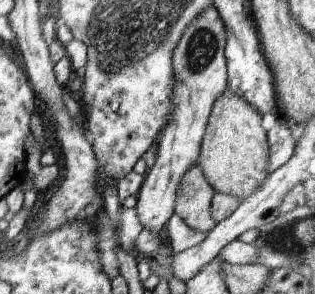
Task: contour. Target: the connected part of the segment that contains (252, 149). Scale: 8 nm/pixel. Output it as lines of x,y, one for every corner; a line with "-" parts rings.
232,90
226,92
214,102
214,110
210,114
206,133
202,140
199,167
206,182
214,188
214,192
236,196
238,200
246,200
268,180
268,147
267,132
262,128
262,114
254,110
244,98

